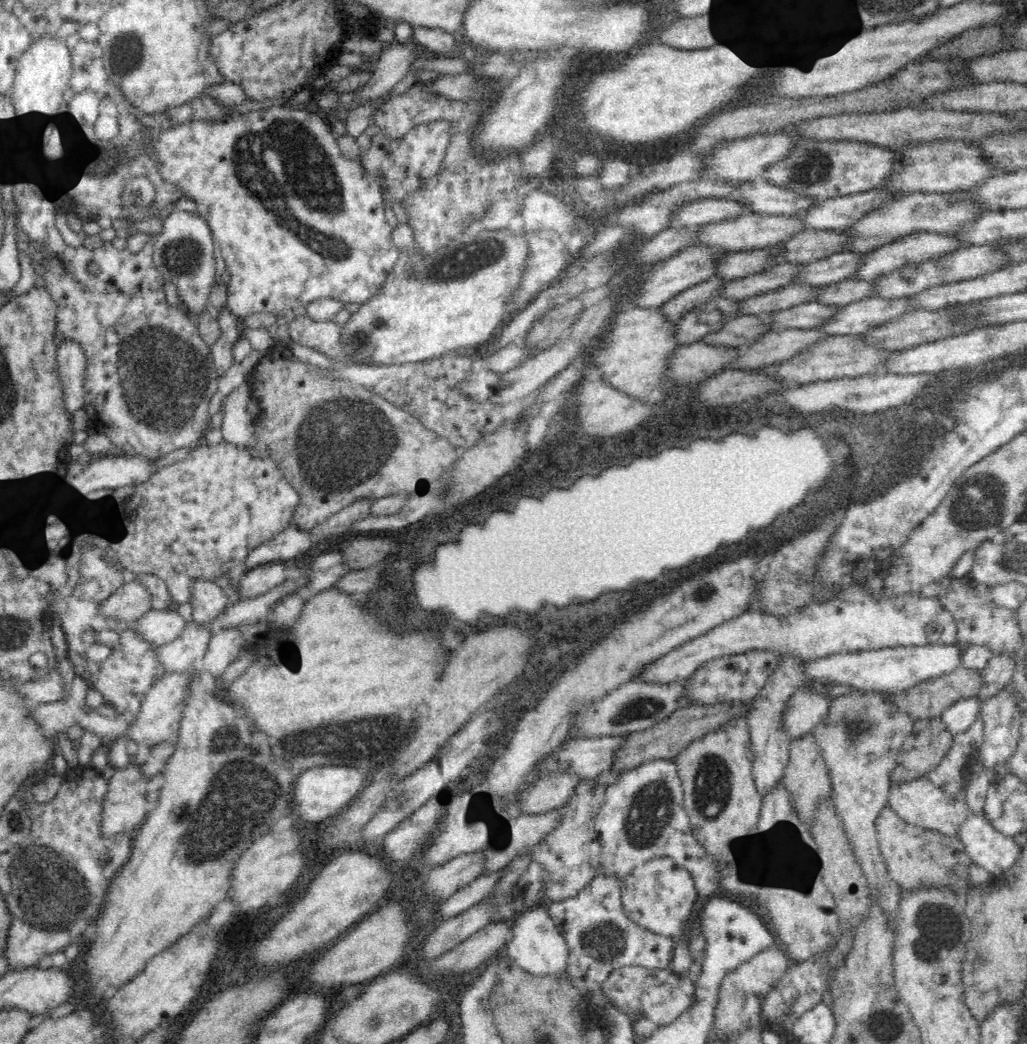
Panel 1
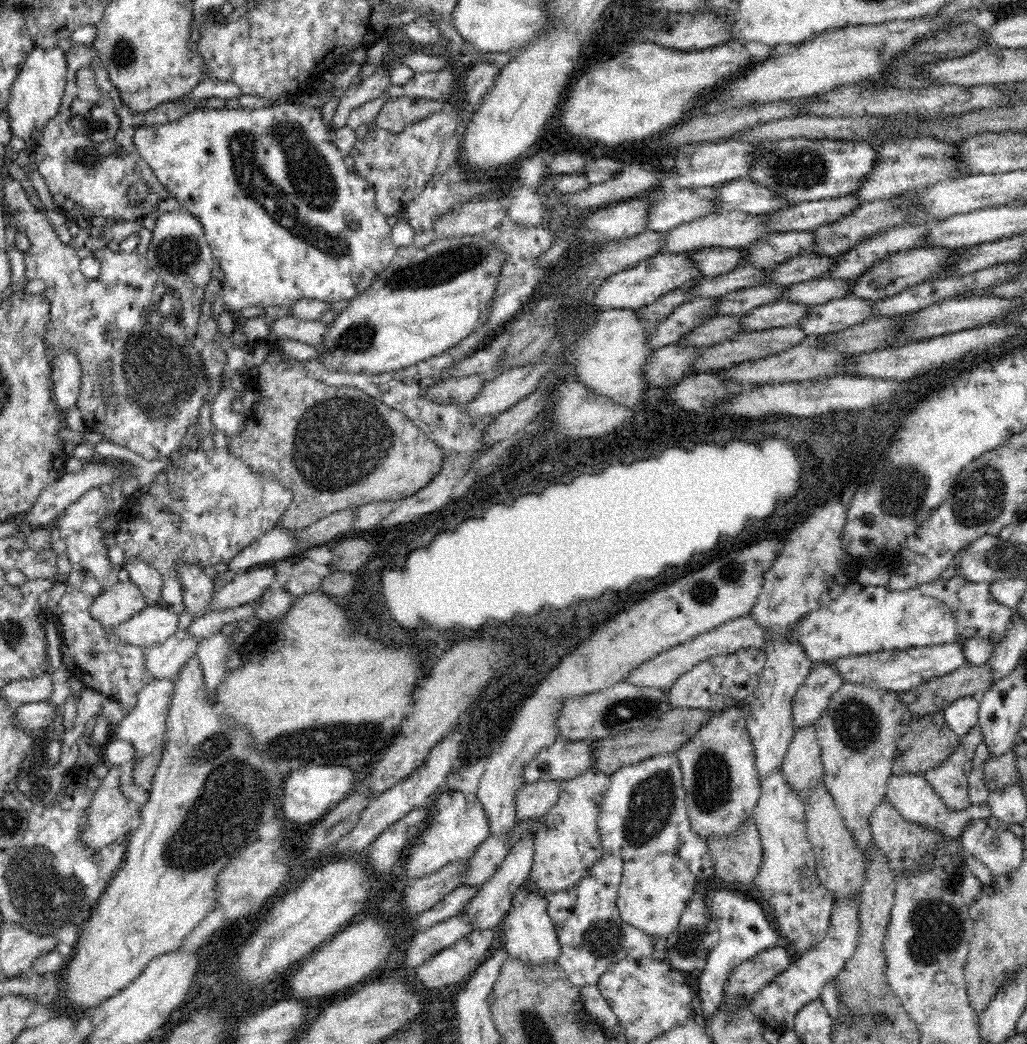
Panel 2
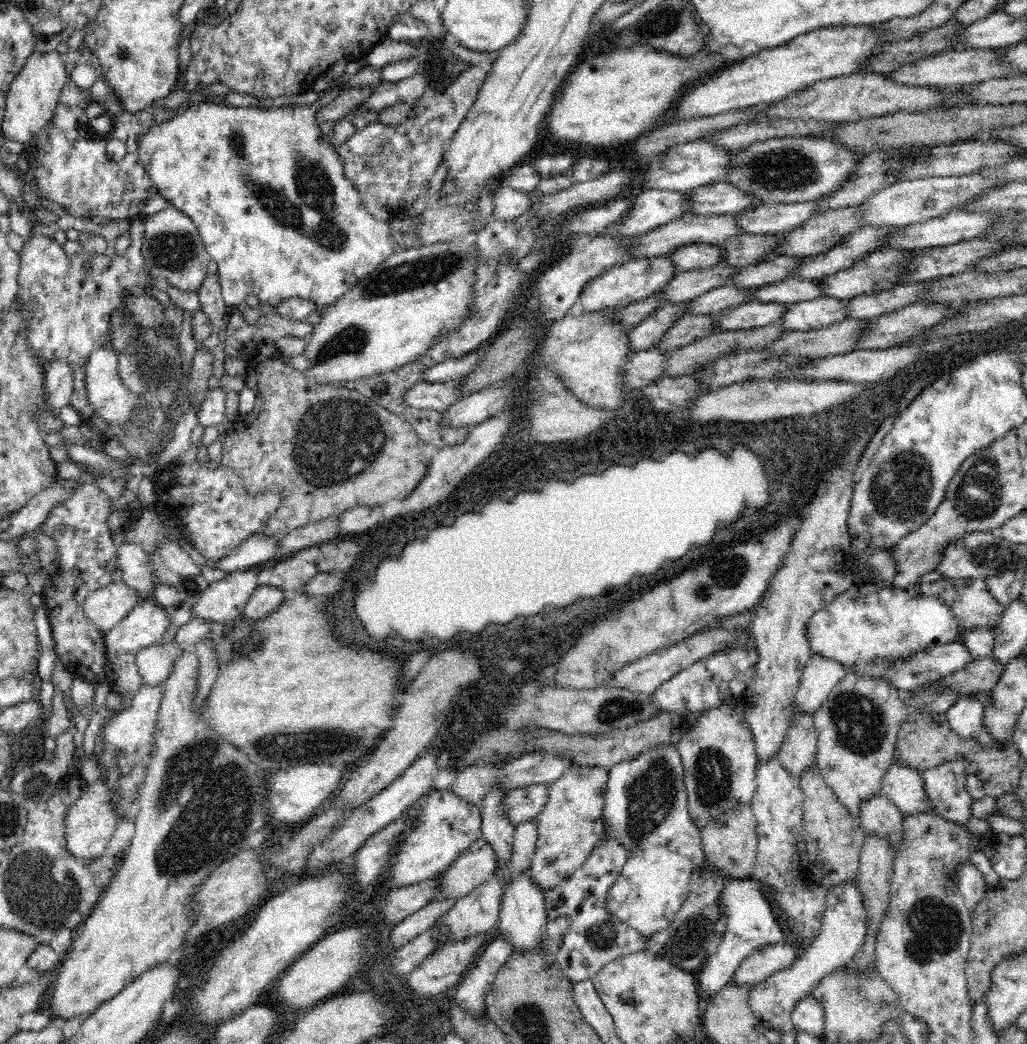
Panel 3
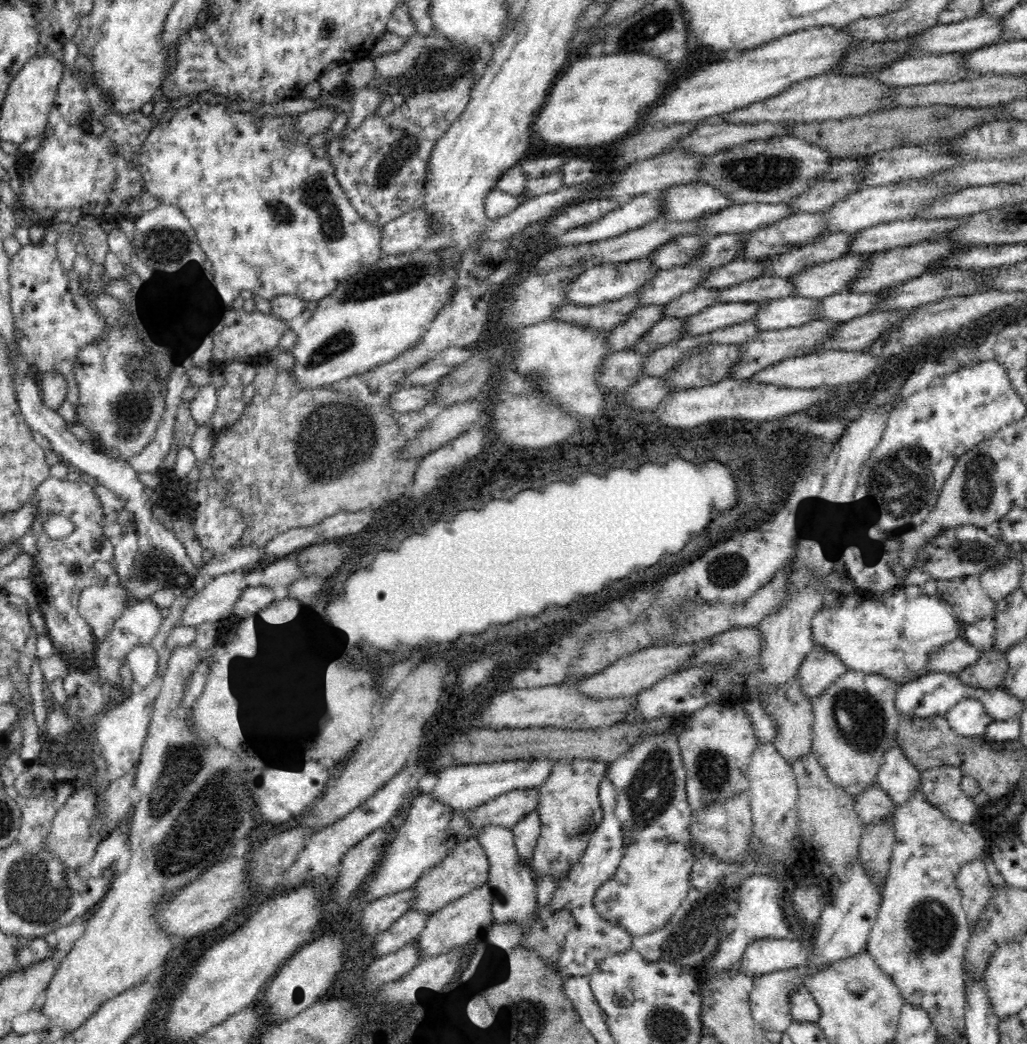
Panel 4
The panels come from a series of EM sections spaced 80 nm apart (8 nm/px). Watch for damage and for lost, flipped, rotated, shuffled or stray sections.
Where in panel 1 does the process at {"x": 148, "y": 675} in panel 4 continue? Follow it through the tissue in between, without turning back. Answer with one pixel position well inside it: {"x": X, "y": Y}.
{"x": 187, "y": 651}

